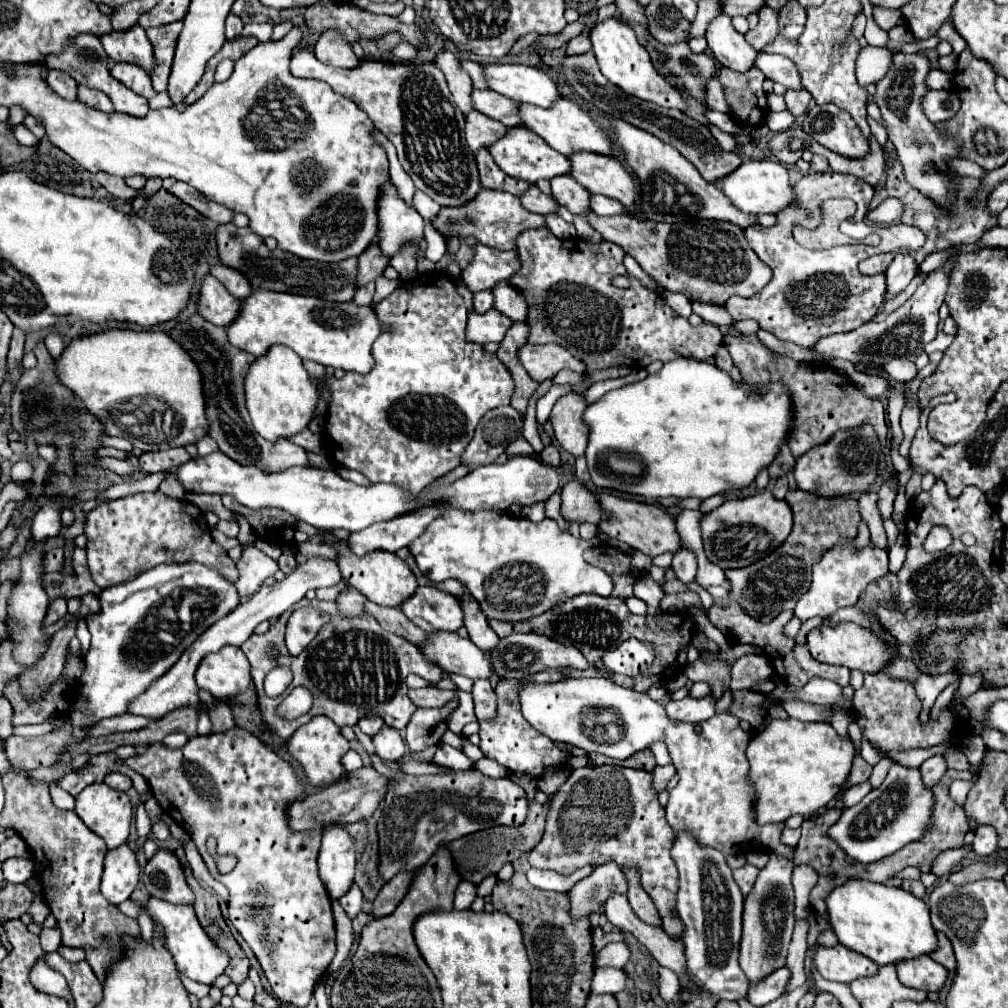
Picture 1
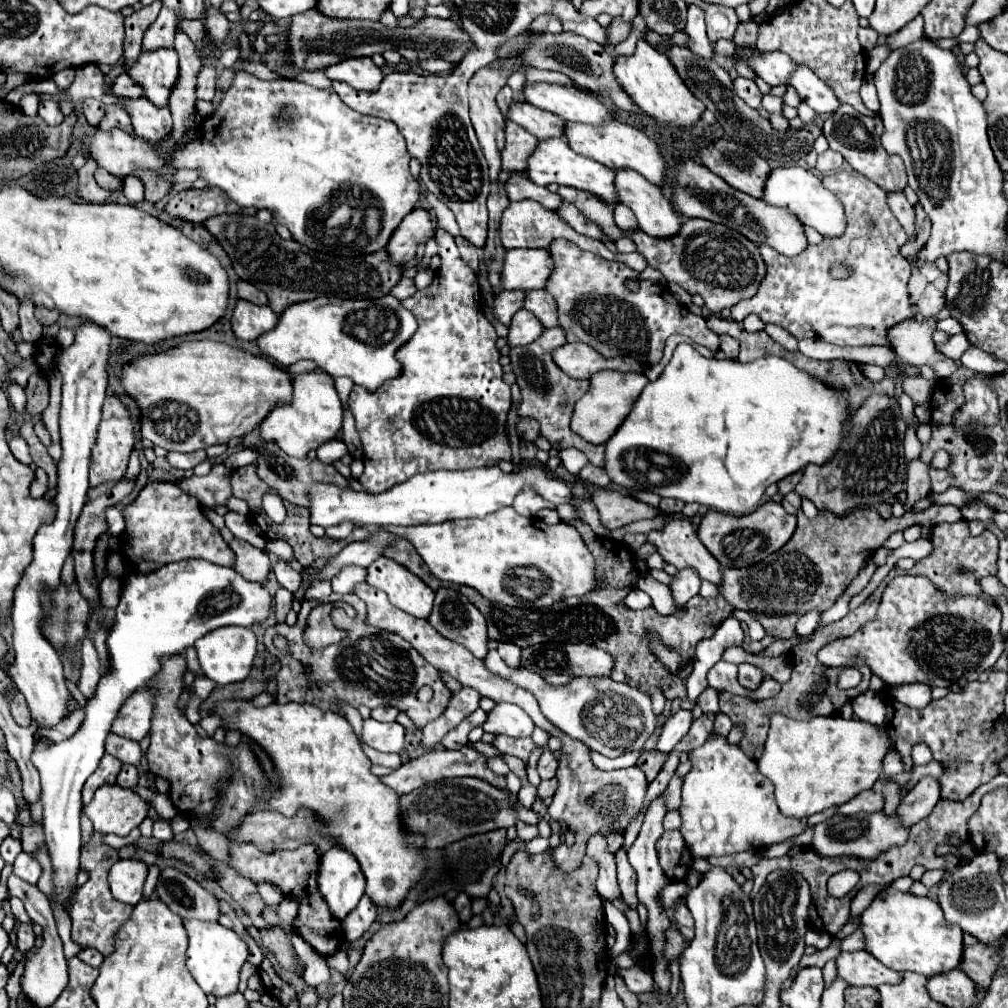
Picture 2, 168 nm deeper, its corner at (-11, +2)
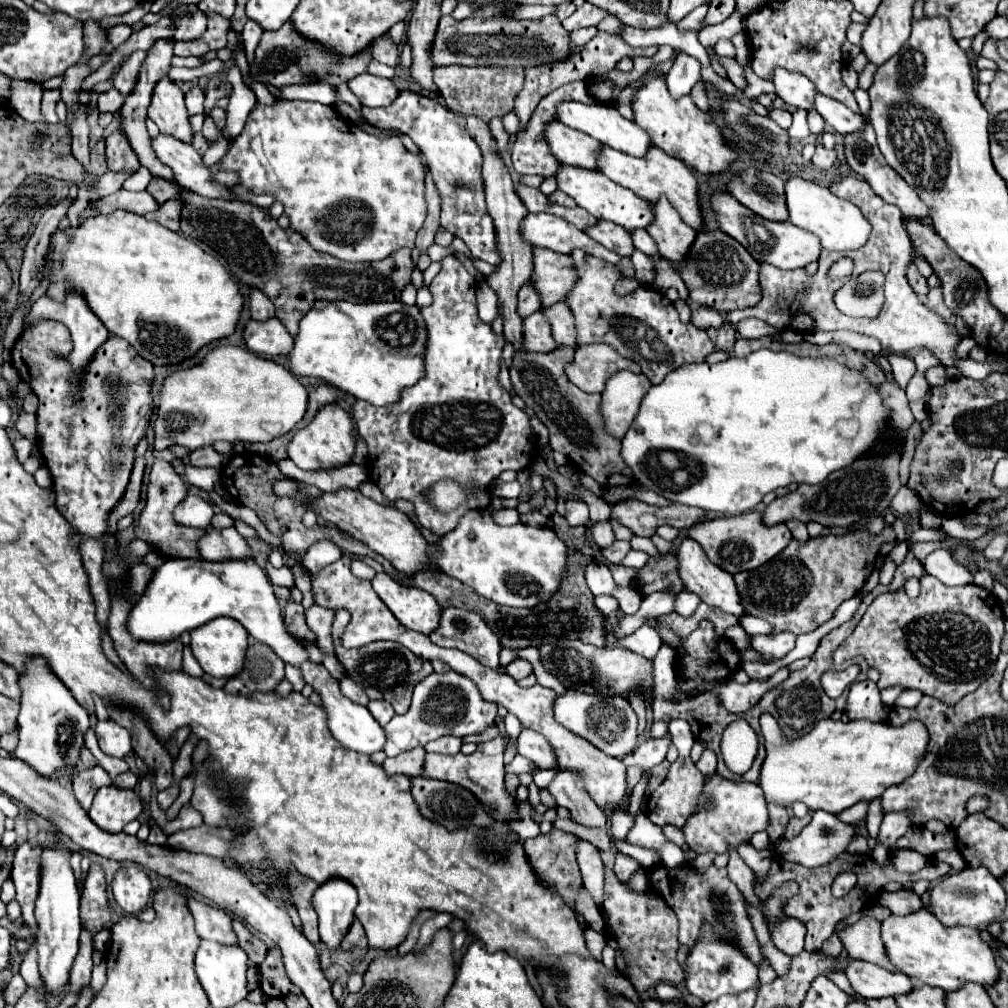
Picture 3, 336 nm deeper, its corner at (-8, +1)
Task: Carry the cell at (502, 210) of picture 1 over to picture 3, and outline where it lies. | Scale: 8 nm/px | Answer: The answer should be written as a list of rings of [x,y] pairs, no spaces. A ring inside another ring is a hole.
[[[530,212],[526,214],[526,218],[522,218],[522,238],[532,246],[550,248],[560,254],[570,254],[574,248],[582,248],[584,252],[612,262],[616,266],[620,262],[618,254],[602,248],[574,224],[546,212]]]

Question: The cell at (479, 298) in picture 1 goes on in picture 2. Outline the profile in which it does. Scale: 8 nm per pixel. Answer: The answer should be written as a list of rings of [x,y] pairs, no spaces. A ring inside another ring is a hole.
[[[503,291],[501,295],[495,297],[495,317],[507,325],[507,319],[511,319],[521,307],[523,307],[523,301],[525,301],[525,293],[523,291]]]

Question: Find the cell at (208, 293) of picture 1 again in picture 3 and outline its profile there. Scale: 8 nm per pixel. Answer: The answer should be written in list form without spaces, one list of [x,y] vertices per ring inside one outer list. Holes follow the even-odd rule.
[[[268,318],[266,322],[248,320],[242,338],[248,350],[254,354],[276,356],[276,354],[288,354],[292,348],[292,336],[282,326],[282,322],[278,322],[278,318]]]

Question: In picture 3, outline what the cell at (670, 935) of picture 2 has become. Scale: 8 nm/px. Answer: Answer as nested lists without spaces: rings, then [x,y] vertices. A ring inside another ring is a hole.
[[[606,870],[602,916],[606,922],[606,940],[616,950],[616,968],[638,992],[644,992],[660,982],[678,984],[684,980],[684,972],[676,960],[680,946],[678,920],[664,900],[648,900],[644,894],[632,892],[612,870]]]

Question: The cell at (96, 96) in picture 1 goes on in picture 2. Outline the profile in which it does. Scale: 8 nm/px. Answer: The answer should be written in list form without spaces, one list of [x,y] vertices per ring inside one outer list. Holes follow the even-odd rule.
[[[109,105],[109,107],[107,107],[105,119],[101,121],[101,125],[99,125],[99,127],[101,127],[103,131],[111,131],[111,129],[119,127],[119,129],[123,129],[123,131],[127,131],[127,133],[133,133],[133,127],[131,127],[129,115],[127,115],[123,109],[113,107],[113,105]]]

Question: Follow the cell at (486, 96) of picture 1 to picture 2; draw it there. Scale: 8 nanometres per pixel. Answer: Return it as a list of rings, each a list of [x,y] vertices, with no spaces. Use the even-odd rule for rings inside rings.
[[[513,103],[511,105],[511,121],[525,127],[529,133],[533,133],[539,141],[549,137],[565,137],[565,121],[549,111],[537,109],[529,103]]]

